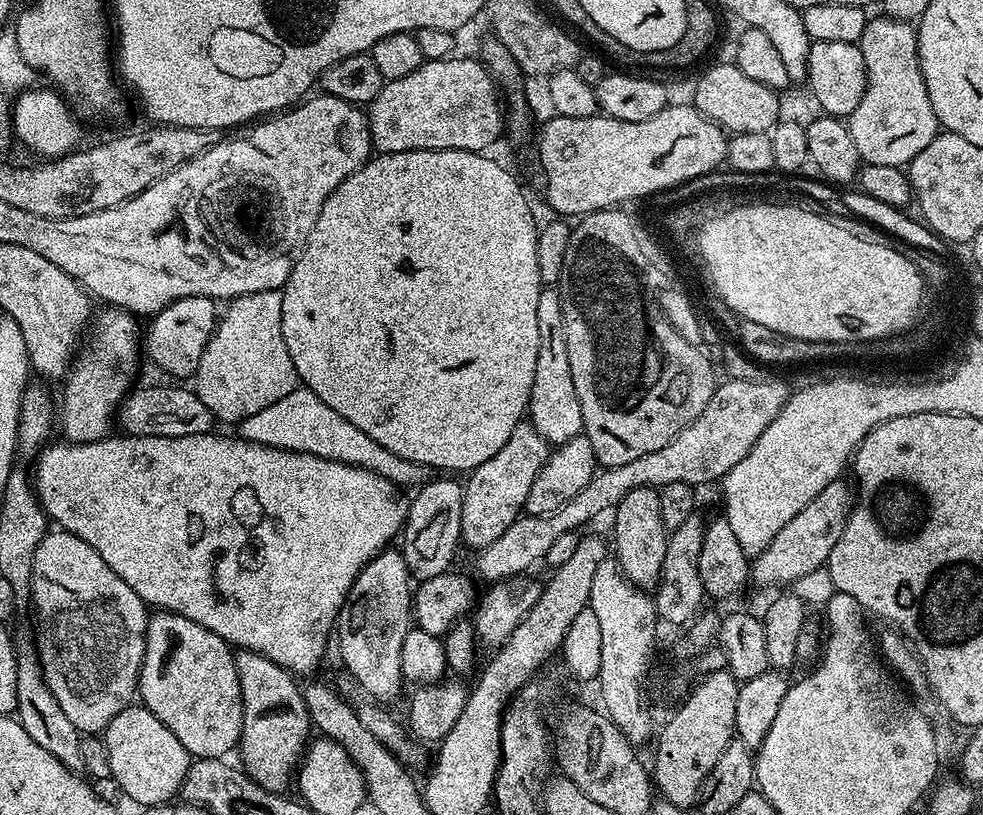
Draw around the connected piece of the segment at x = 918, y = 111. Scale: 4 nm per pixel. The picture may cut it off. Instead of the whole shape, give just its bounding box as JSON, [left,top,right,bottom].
[846,14,938,168]

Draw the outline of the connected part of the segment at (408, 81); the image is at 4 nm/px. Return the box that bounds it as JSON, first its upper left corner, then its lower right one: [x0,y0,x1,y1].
[366,59,506,153]

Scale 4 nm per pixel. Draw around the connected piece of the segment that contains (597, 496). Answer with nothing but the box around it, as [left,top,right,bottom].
[475,378,790,582]

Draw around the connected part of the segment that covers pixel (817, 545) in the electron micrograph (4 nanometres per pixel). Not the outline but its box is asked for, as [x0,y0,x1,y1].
[750,479,854,588]

